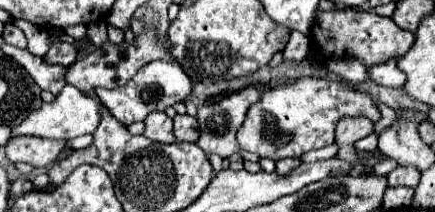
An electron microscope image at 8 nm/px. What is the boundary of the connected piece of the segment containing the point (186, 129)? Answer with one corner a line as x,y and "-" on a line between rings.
175,115
173,133
175,133
177,141
197,143
197,139
199,139
199,123
191,115

